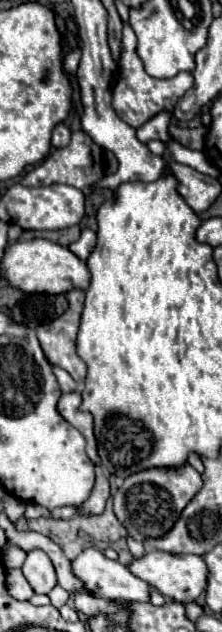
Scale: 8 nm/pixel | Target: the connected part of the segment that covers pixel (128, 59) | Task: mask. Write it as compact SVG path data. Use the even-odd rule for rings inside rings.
M129 25L123 27L123 55L121 55L121 67L119 67L119 81L113 91L113 109L115 113L133 129L141 127L147 119L153 115L173 109L177 99L183 97L185 91L193 87L193 75L191 73L179 73L173 79L155 79L145 73L141 59L135 53L135 33Z

